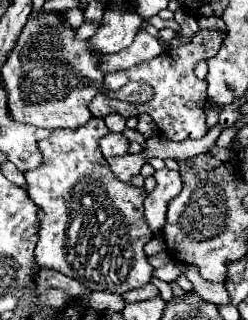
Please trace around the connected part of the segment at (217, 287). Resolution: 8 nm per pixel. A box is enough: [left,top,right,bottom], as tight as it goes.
[185,266,229,304]

